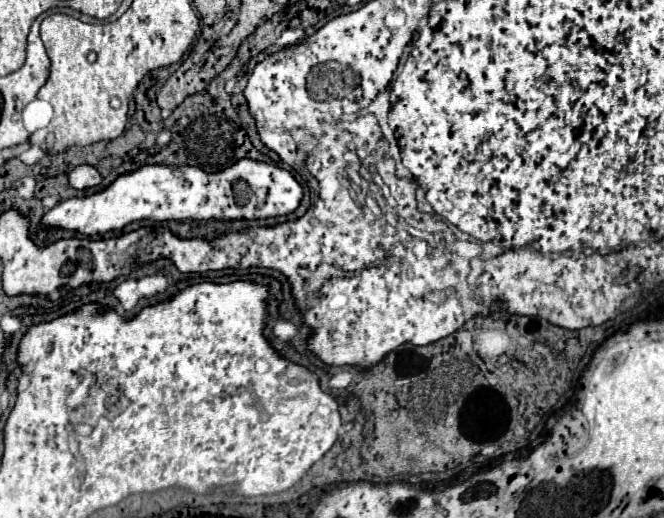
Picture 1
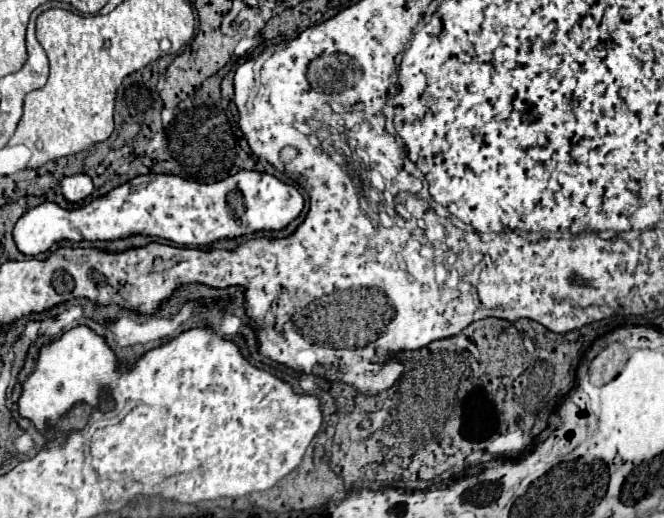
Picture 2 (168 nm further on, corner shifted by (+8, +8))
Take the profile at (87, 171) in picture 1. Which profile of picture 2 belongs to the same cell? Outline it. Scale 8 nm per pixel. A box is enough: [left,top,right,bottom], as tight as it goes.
[60,173,94,203]

